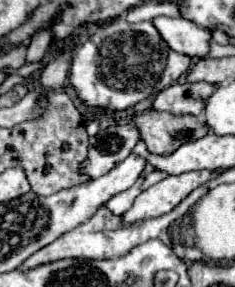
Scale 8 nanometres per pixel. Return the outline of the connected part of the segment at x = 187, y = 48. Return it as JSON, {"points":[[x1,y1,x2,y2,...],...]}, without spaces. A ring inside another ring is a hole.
{"points":[[156,17,154,27,160,31,162,39,170,45,170,49,184,53,188,57,204,59,210,53,210,39,212,33,204,27,198,27,186,19,172,19,172,17]]}

